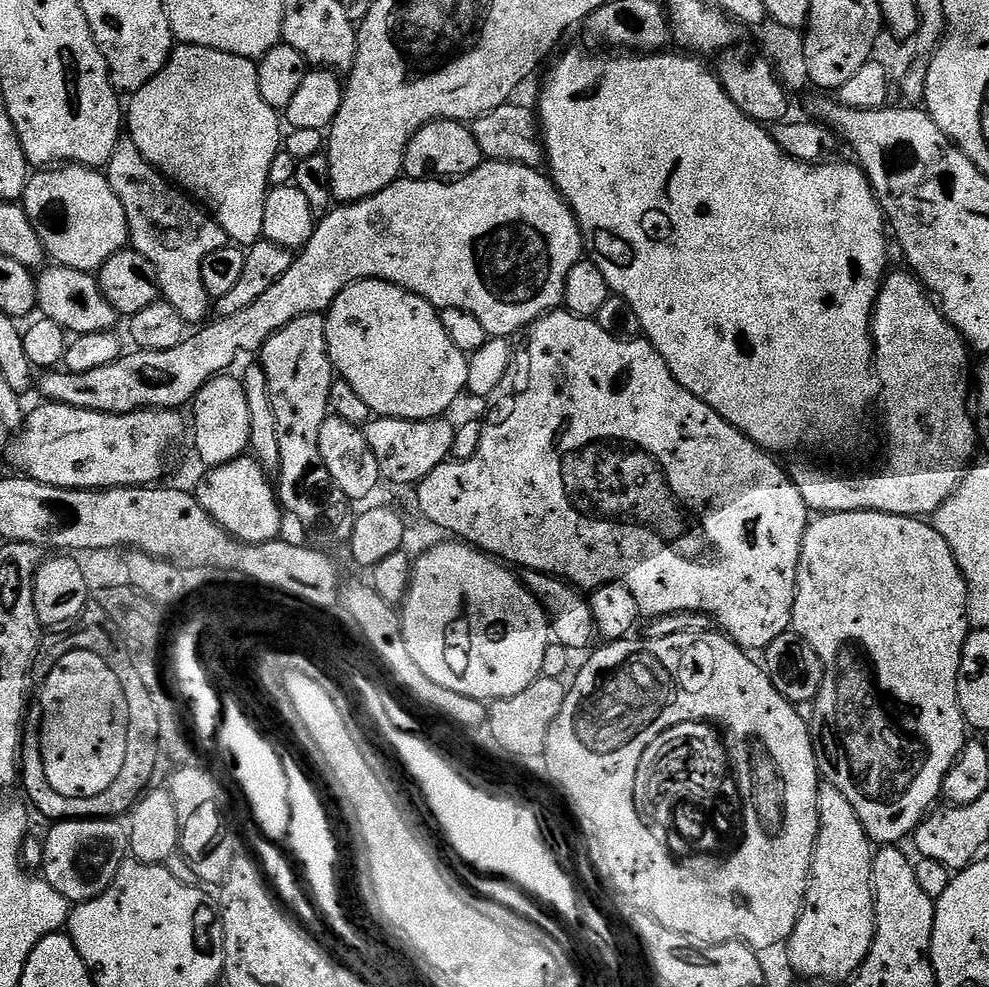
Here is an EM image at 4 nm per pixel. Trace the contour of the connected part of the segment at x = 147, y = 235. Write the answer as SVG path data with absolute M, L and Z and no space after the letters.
M122 138L114 146L106 175L110 190L114 190L118 202L122 202L122 210L126 210L131 251L142 254L154 266L162 299L182 314L185 325L203 325L210 316L210 297L202 282L202 262L206 262L206 254L229 247L222 226L193 197L173 186L146 162L131 138Z

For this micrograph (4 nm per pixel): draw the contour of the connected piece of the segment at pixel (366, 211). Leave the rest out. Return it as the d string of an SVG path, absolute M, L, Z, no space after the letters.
M485 159L470 174L459 176L457 180L451 182L429 178L427 180L409 180L401 178L386 186L378 194L374 194L365 200L359 200L353 204L341 204L333 207L332 211L319 217L314 234L310 242L306 242L304 248L295 253L290 270L254 302L254 306L246 306L246 310L240 310L238 314L228 317L221 317L207 323L204 327L197 329L194 336L189 335L185 340L168 351L146 351L144 349L134 350L132 354L125 353L119 359L108 366L102 366L95 370L87 371L86 374L69 372L66 370L46 370L43 371L36 380L36 388L44 396L43 399L51 403L66 404L74 406L76 409L94 410L95 413L132 413L145 410L180 410L182 406L187 407L198 390L205 385L206 381L213 377L227 373L240 358L247 352L252 354L259 353L260 347L278 330L282 330L290 322L294 322L303 316L319 316L327 313L332 303L338 298L342 290L346 290L351 284L357 284L359 280L385 280L387 284L396 284L399 288L405 288L413 296L420 296L423 300L428 300L437 310L446 308L457 308L466 310L486 326L489 337L492 338L512 338L512 335L523 333L528 325L539 320L546 312L559 309L564 303L564 287L566 278L570 270L585 255L584 239L580 233L580 227L576 221L576 216L572 212L571 206L567 204L561 196L556 185L552 183L547 175L543 176L543 171L535 168L528 168L524 164L510 164L506 161L494 161Z

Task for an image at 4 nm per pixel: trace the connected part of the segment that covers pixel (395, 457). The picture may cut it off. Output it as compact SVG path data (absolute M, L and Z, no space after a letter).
M389 416L373 418L364 425L362 431L370 450L374 450L374 458L378 458L378 470L385 481L392 484L419 485L435 468L445 463L451 457L456 428L447 424L447 419L437 418L434 420L395 420Z

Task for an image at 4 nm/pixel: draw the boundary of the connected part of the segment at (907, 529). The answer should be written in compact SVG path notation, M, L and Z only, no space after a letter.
M829 512L817 515L809 523L802 542L791 627L802 639L810 642L810 646L814 646L814 654L822 658L824 667L822 690L814 701L816 713L810 716L810 731L816 746L816 764L820 768L820 775L827 783L842 790L850 806L854 806L854 814L858 814L858 822L862 822L873 845L899 845L899 840L907 836L909 839L924 817L933 811L937 803L935 800L941 799L946 774L950 774L950 766L954 766L966 743L966 725L958 702L958 670L960 655L970 631L968 584L946 538L938 534L935 523L914 516L885 512Z

